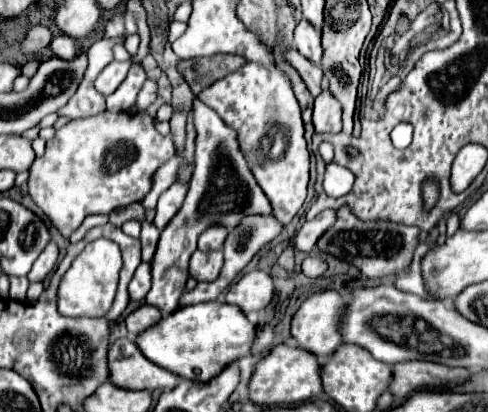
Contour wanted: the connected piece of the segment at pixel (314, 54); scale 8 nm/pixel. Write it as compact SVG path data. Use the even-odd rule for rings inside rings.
M302 19L296 25L294 31L294 45L298 47L298 51L302 55L306 55L310 61L314 61L316 65L320 65L320 57L322 57L322 45L320 45L320 31L314 29L312 23L308 23L306 19Z

